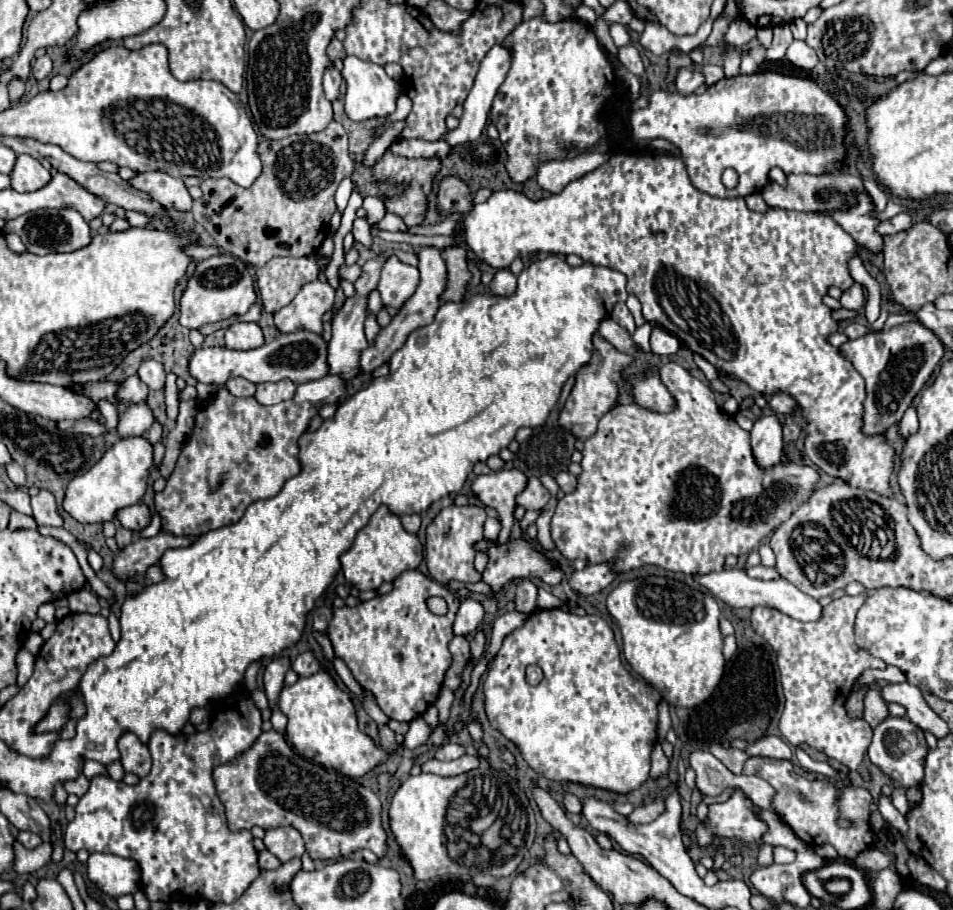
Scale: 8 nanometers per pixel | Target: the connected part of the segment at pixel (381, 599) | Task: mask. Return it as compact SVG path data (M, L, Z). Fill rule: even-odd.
M418 569L398 575L392 585L390 593L376 595L352 609L332 609L334 617L328 627L328 637L334 653L344 659L362 689L376 695L382 711L390 719L410 723L434 705L438 697L446 669L450 667L448 643L454 637L452 623L460 599ZM434 595L448 603L448 613L442 617L430 613L426 607L426 599Z

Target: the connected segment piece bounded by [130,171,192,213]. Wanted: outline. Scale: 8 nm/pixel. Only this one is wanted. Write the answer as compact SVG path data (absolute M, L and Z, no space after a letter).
M162 171L140 173L138 177L130 179L130 185L148 193L152 199L162 203L170 211L186 213L192 209L192 197L184 187L182 179L170 177L168 173L162 173Z

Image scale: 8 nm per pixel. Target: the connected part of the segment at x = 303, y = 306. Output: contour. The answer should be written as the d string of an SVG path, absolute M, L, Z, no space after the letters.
M312 281L300 289L290 305L274 313L274 323L280 333L308 329L322 333L322 315L334 303L334 289L322 281Z

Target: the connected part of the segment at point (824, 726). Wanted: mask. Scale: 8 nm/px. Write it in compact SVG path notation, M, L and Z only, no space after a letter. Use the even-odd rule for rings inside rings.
M862 593L858 597L844 595L840 599L834 599L824 607L822 619L814 623L796 621L770 607L752 609L754 631L768 639L772 649L778 653L780 677L786 695L786 707L780 719L782 737L788 739L788 743L794 747L808 743L810 747L826 753L828 757L844 763L848 769L858 773L864 773L866 769L864 757L872 739L872 727L862 719L850 719L846 715L844 701L862 671L870 667L886 667L882 659L872 657L854 641L856 611L866 597L868 595Z

